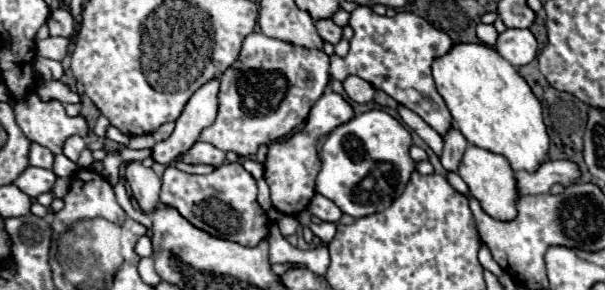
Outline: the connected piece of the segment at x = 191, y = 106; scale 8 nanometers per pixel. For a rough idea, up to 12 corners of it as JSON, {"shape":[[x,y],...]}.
{"shape":[[219,80],[201,86],[151,158],[173,164],[217,116]]}

